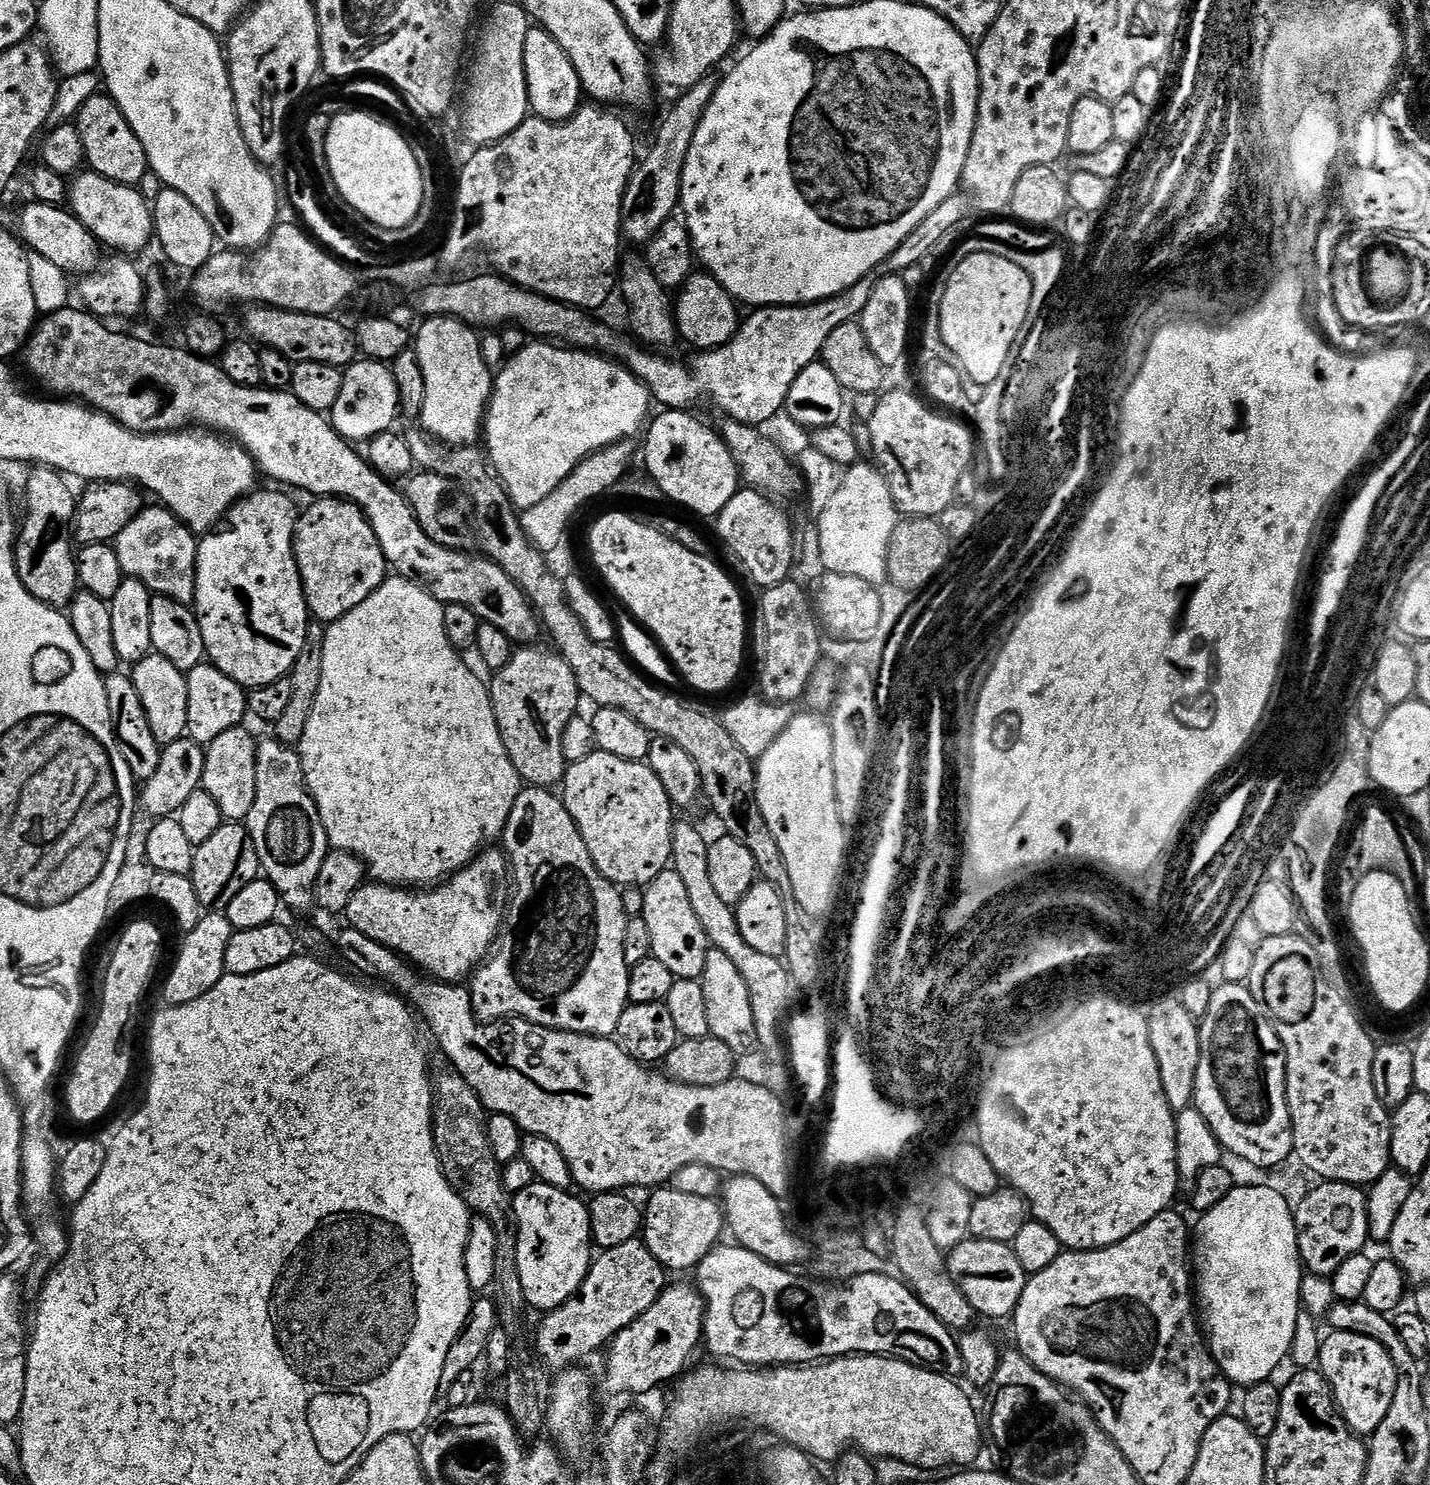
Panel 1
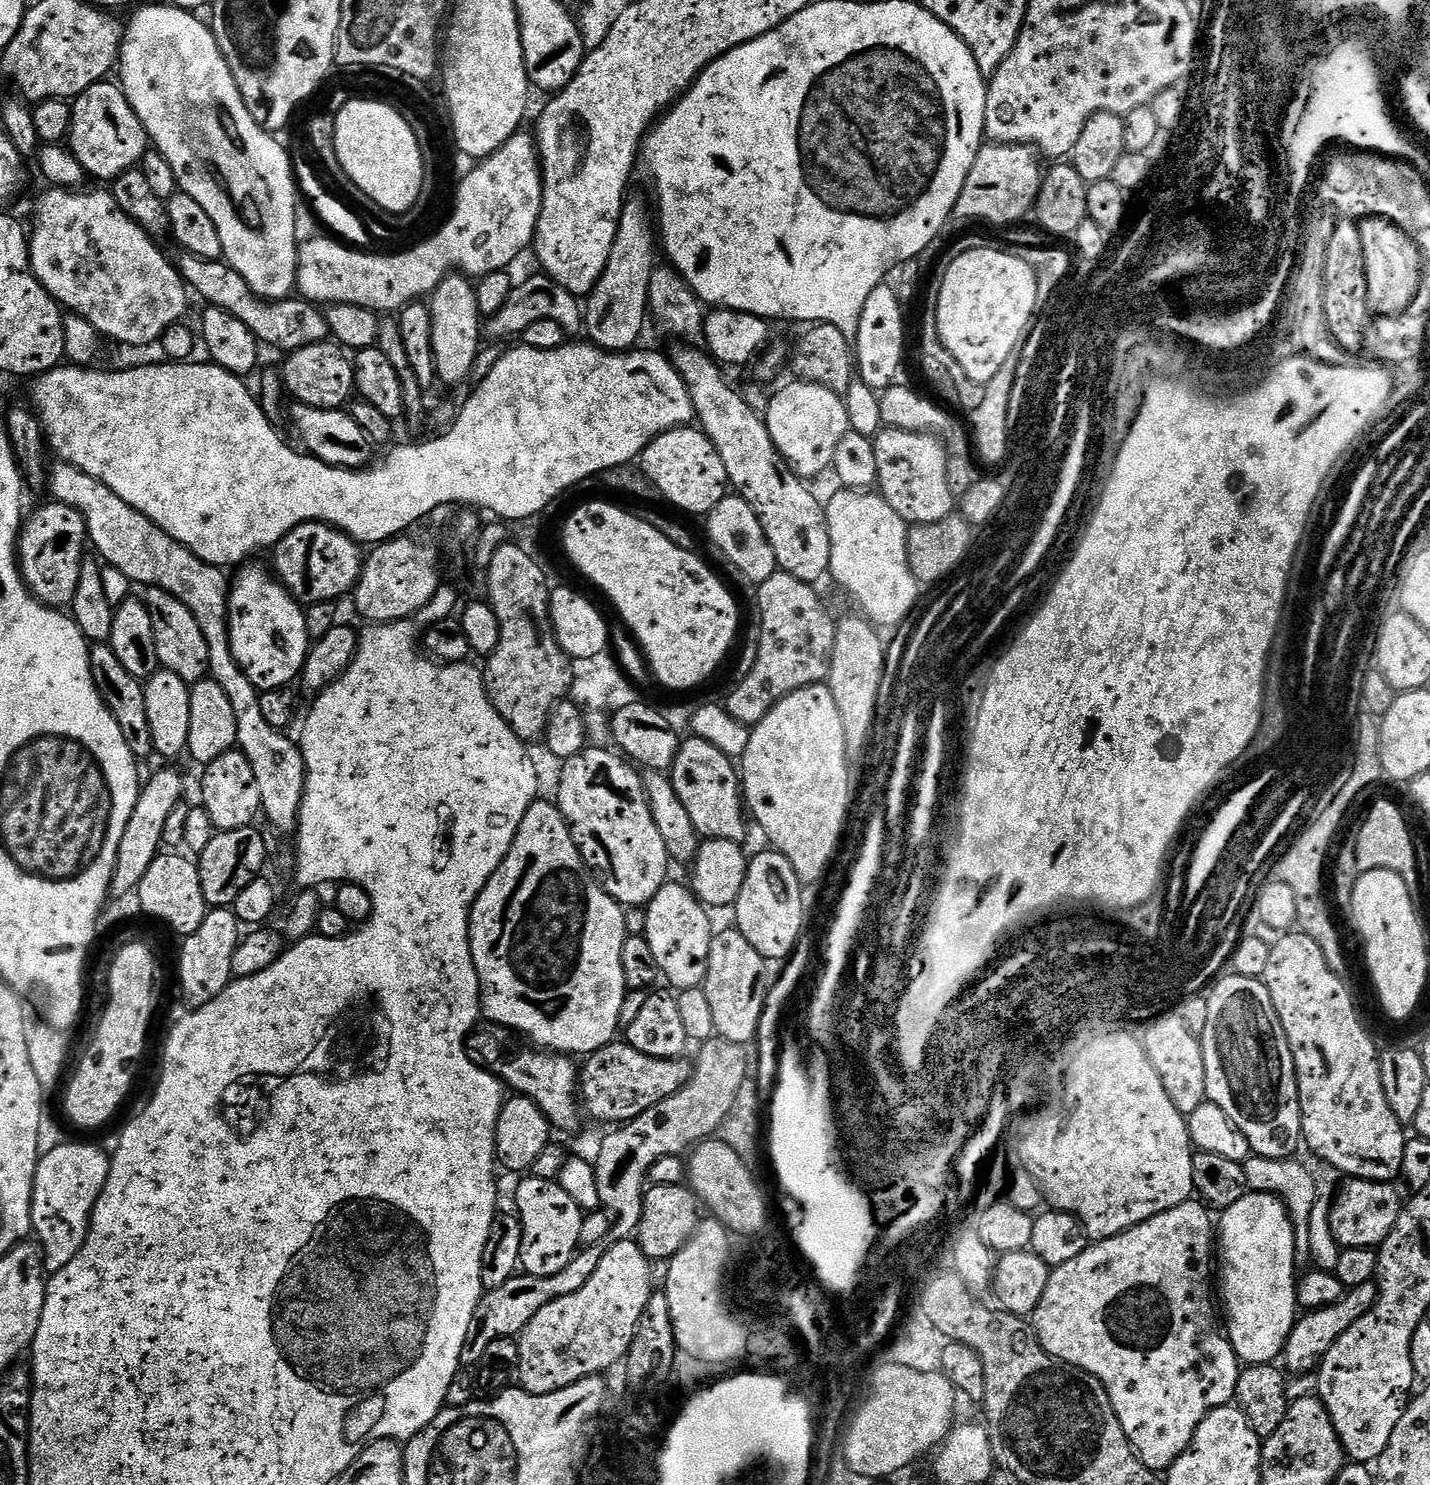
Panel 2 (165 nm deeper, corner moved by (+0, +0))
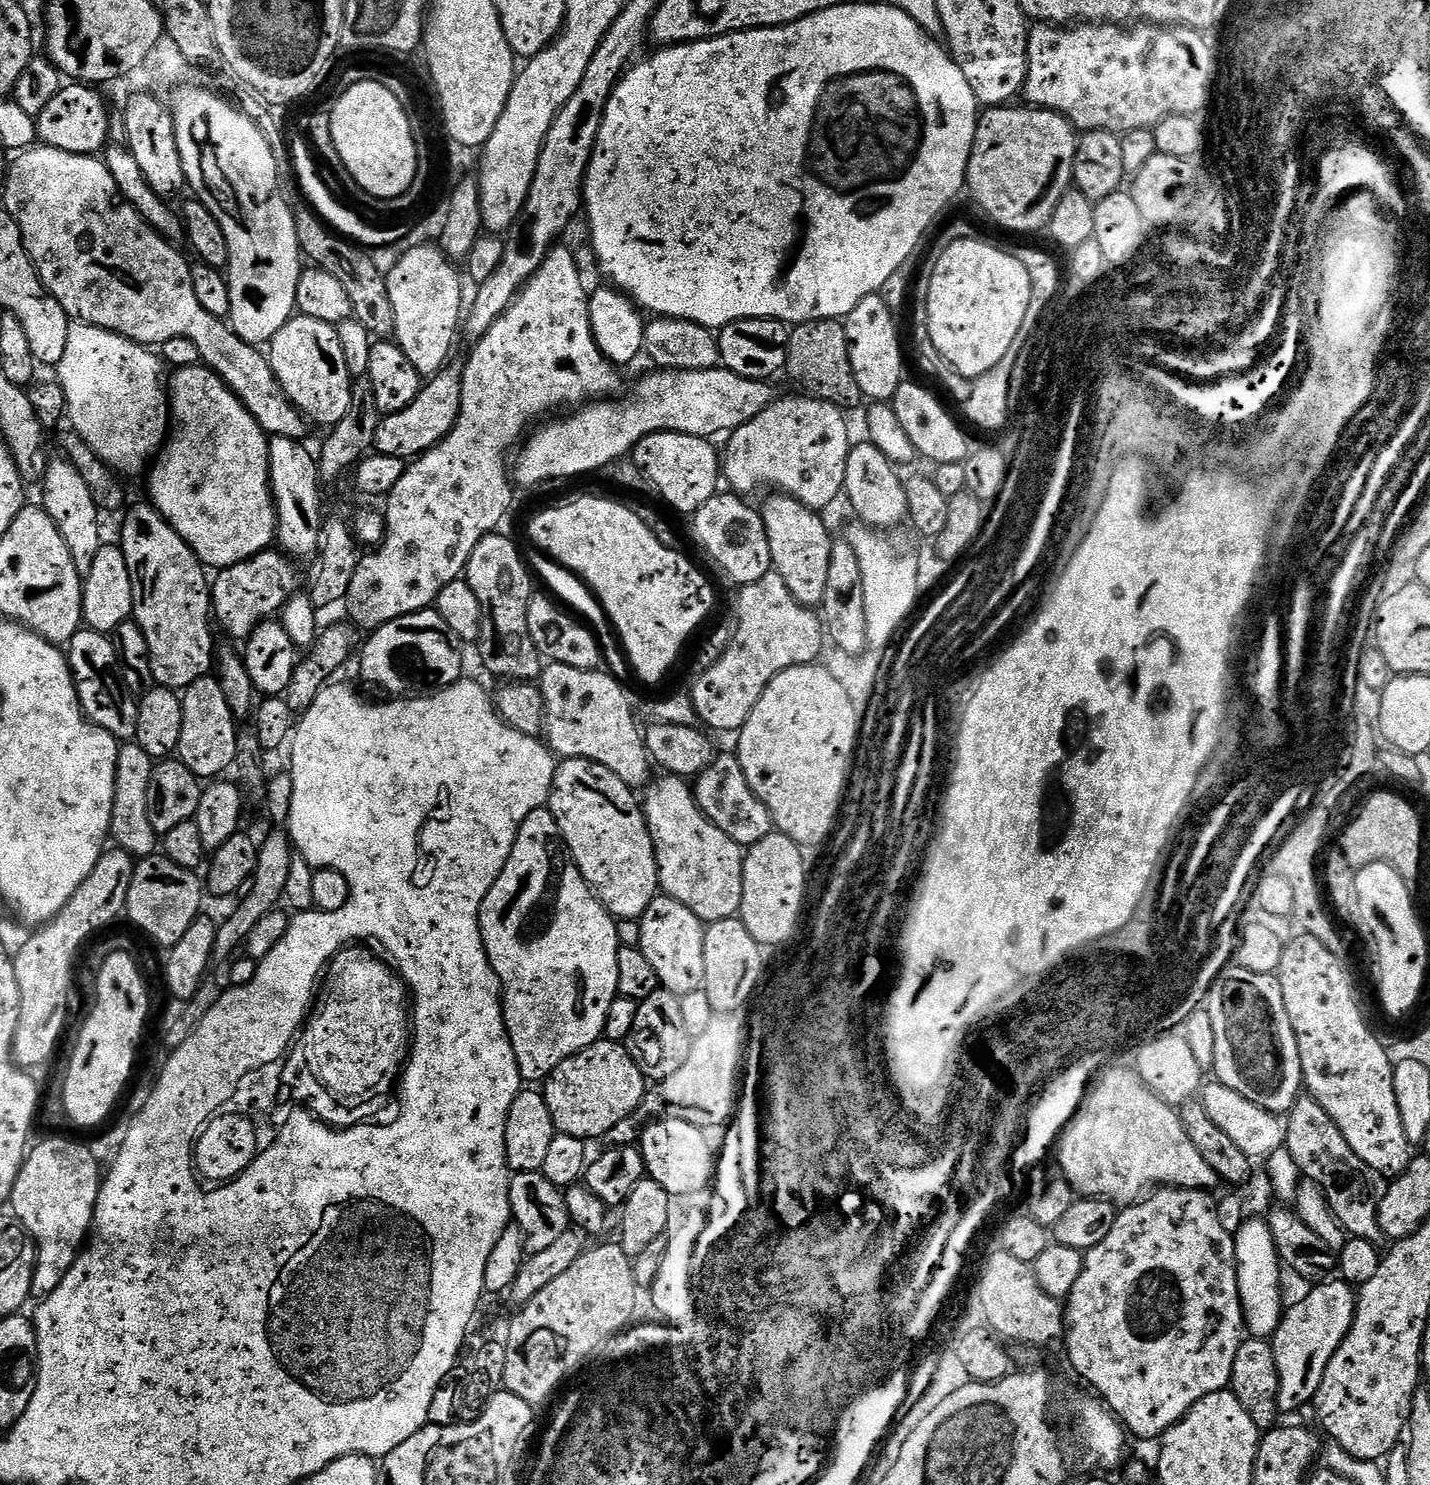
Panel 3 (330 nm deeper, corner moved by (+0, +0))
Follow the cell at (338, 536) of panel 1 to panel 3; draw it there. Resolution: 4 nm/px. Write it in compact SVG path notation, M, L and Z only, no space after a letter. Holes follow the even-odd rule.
M265 550L234 566L219 569L210 584L212 615L219 631L221 628L226 635L244 642L258 625L271 621L301 587L300 576L291 563L296 565L284 552Z

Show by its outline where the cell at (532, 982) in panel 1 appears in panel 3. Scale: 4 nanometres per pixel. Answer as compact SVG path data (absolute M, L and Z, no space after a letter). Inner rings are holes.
M545 806L530 813L526 818L526 822L520 824L518 838L514 838L514 850L510 850L510 858L506 858L506 866L502 866L502 874L498 874L494 886L490 886L480 911L482 942L484 943L490 966L496 972L498 979L500 979L500 990L504 1006L504 1025L508 1031L510 1046L514 1046L514 1058L518 1062L521 1081L537 1080L537 1082L543 1082L547 1080L548 1075L559 1064L566 1062L566 1058L586 1050L586 1046L590 1046L593 1042L603 1037L604 1027L606 1026L606 1014L610 1014L610 1006L616 1001L618 995L618 954L620 953L621 945L618 938L618 930L616 929L617 921L617 917L613 916L604 907L604 903L596 897L591 886L584 881L578 866L572 861L572 857L568 855L568 848L565 846L563 838L560 837L558 822L554 822L552 811Z

